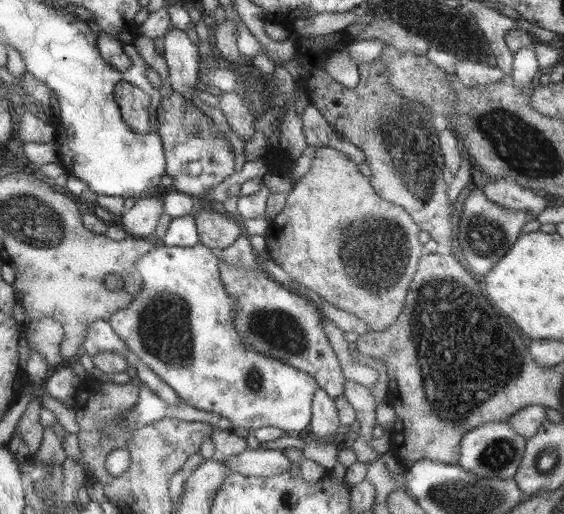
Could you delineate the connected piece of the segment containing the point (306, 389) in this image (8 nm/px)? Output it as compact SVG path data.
M200 242L194 247L158 246L139 257L136 267L142 276L143 288L126 309L115 311L109 322L138 359L160 376L183 402L228 419L236 432L245 434L250 429L270 426L287 434L305 434L319 386L312 376L262 355L241 341L233 322L235 299L224 289L217 255L209 247Z

